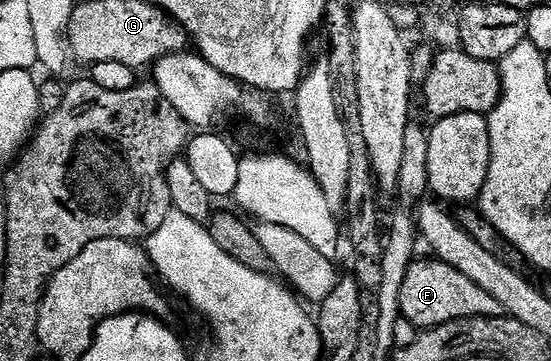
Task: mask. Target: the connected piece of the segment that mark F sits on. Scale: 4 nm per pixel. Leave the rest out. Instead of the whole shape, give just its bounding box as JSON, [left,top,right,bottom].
[399,258,500,328]

